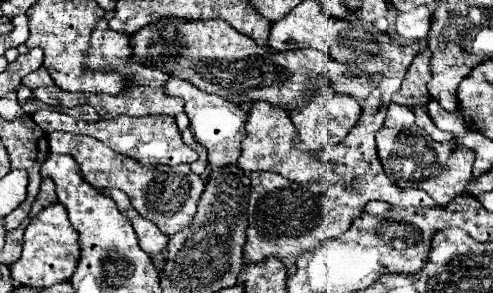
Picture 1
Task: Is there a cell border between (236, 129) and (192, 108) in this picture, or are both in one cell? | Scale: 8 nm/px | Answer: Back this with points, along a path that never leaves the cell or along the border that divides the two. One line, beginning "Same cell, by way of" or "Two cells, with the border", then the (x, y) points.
Same cell, by way of (213, 119)

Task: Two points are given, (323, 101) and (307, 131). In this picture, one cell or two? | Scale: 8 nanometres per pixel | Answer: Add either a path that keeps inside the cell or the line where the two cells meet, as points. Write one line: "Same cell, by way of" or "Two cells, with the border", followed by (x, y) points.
Same cell, by way of (312, 116)

